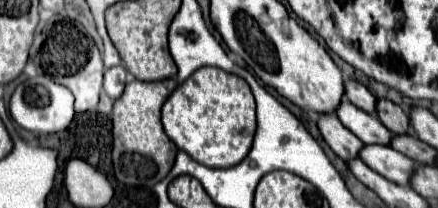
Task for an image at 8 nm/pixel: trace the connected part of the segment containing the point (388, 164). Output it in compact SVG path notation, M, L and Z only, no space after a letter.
M363 145L363 149L359 151L359 157L373 171L377 171L385 179L399 185L407 185L415 169L415 161L411 161L409 157L403 157L403 153L395 151L393 147Z

